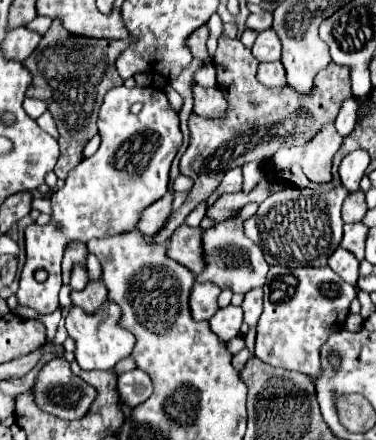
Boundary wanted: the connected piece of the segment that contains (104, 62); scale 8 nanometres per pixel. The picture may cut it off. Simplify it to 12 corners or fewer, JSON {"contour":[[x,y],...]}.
{"contour":[[64,31],[24,61],[58,127],[58,179],[84,159],[128,39]]}

